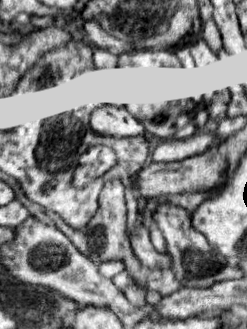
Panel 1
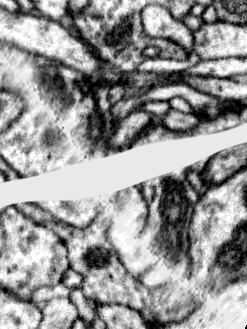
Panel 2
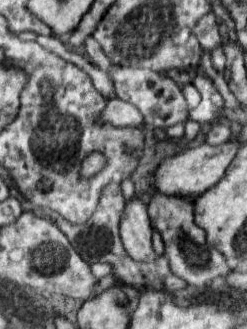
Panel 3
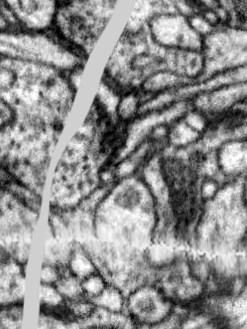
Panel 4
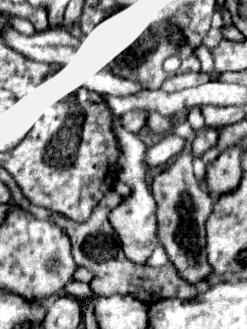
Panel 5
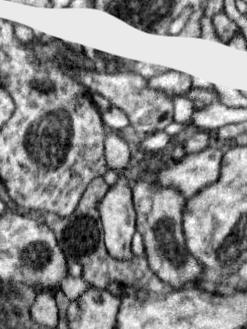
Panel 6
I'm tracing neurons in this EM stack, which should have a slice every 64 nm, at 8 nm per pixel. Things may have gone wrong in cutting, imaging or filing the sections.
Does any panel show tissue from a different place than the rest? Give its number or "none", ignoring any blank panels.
none

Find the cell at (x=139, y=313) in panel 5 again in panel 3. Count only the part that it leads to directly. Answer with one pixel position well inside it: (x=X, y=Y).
(x=101, y=322)

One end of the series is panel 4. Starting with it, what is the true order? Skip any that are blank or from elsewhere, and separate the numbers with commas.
4, 2, 5, 6, 3, 1

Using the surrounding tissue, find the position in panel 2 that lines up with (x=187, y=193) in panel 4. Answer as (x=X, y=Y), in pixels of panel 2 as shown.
(x=179, y=198)

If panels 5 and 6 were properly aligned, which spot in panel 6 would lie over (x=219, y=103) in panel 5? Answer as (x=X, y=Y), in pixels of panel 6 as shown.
(x=207, y=106)

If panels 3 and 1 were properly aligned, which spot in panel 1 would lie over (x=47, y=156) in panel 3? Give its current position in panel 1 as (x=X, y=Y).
(x=52, y=161)

